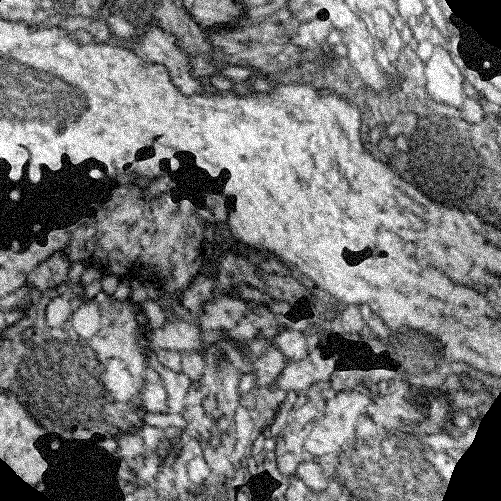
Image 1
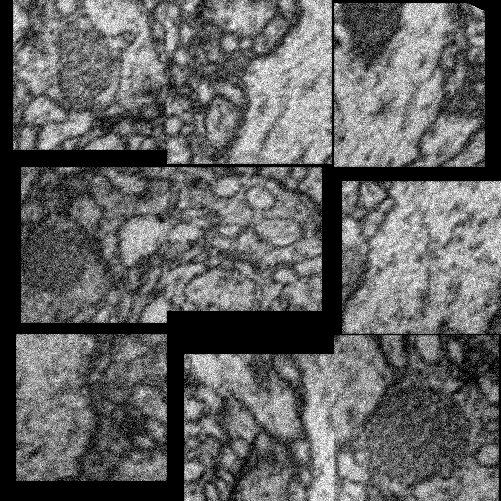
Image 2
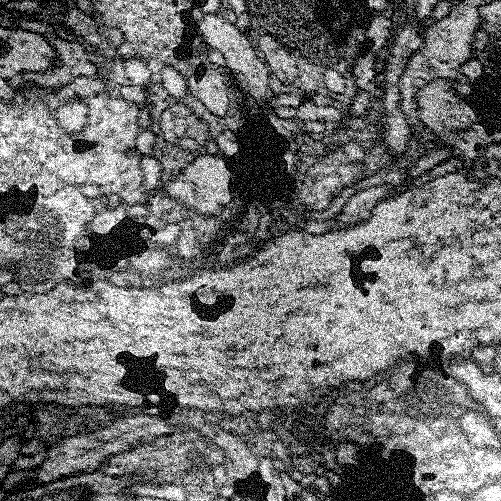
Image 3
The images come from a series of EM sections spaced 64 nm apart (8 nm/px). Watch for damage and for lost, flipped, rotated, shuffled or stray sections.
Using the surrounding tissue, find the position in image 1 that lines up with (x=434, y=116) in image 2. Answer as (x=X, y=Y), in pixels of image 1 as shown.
(x=131, y=49)

